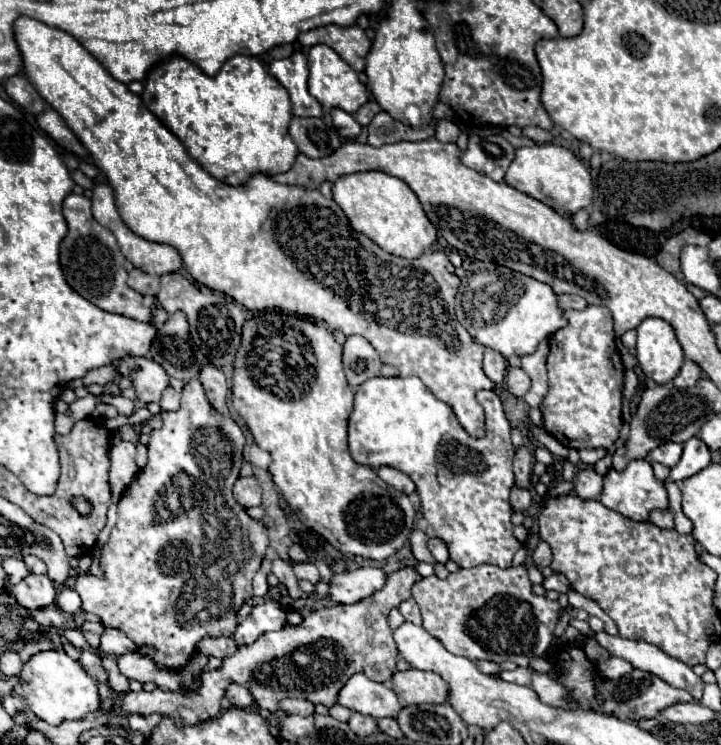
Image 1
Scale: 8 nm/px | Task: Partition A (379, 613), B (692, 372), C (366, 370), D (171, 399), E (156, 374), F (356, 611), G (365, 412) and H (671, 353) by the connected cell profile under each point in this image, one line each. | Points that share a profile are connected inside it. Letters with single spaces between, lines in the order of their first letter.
A F
B
C
D
E
G
H

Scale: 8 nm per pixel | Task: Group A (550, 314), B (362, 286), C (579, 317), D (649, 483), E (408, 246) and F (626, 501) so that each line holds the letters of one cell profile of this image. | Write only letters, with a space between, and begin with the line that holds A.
A
B
C
D F
E

